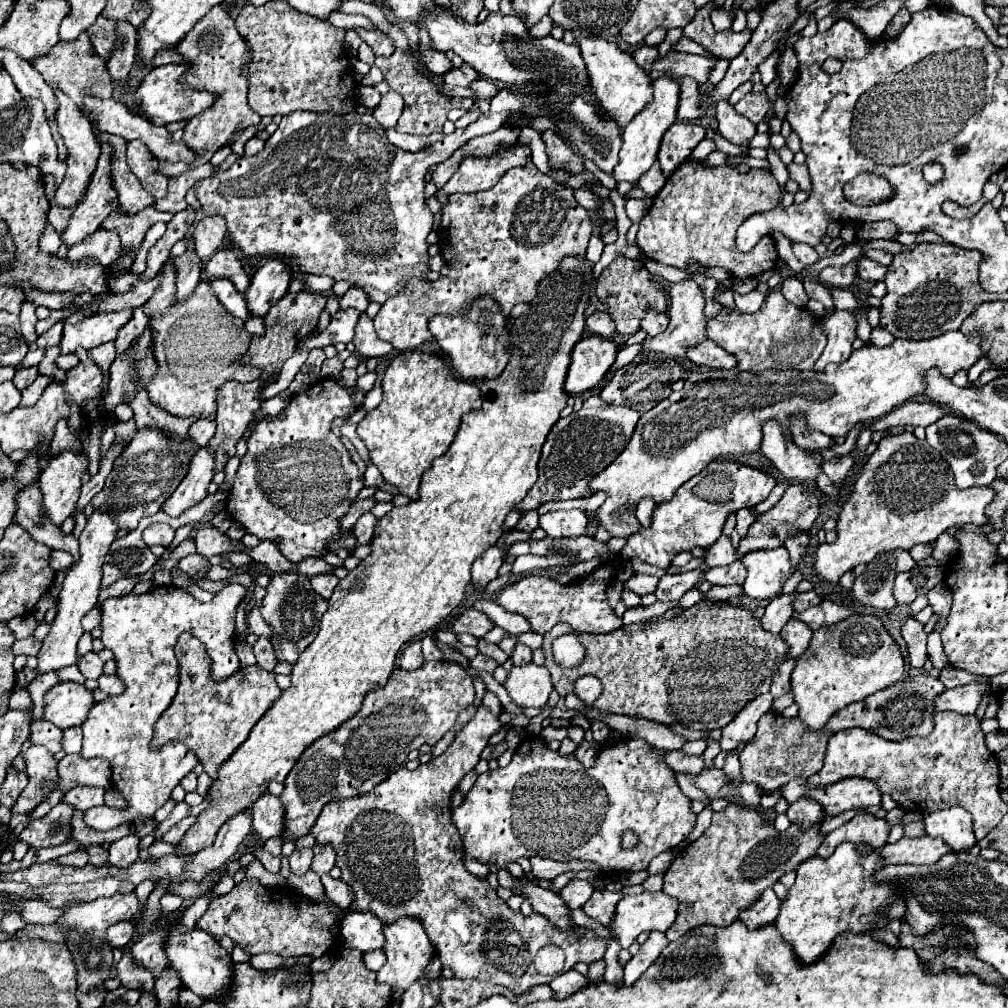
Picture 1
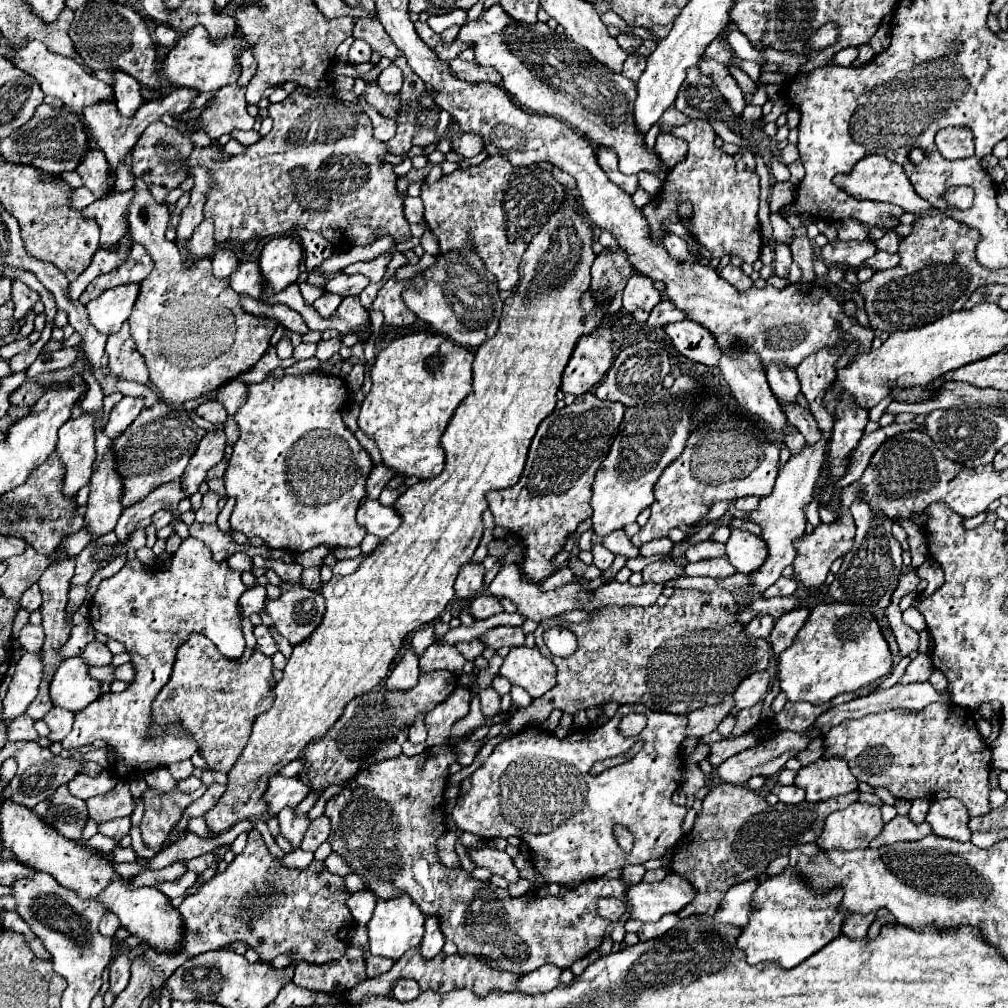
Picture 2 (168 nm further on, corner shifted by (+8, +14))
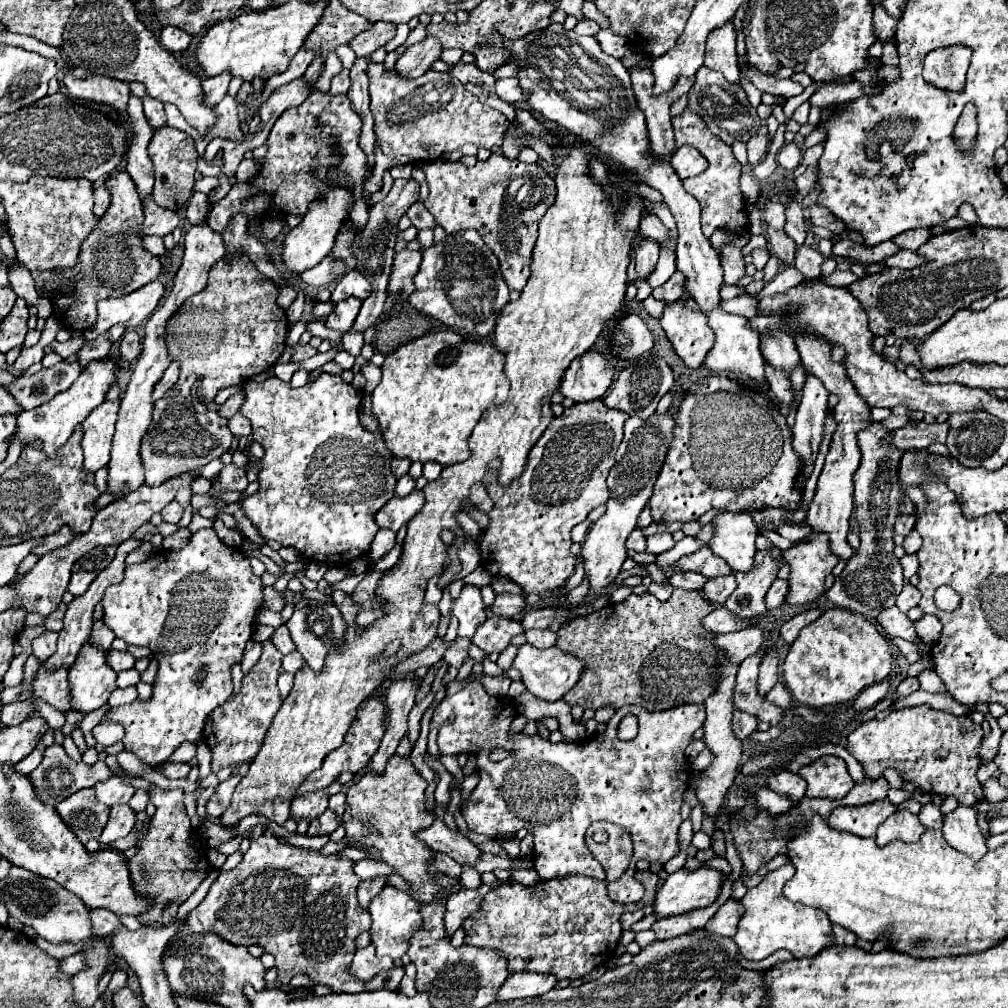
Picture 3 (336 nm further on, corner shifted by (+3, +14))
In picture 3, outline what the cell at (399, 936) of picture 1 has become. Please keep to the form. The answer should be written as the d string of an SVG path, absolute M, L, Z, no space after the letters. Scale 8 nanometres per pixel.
M386 885L380 895L376 895L372 899L372 903L368 905L368 913L372 917L372 927L370 927L370 939L372 945L376 947L376 955L390 955L392 959L400 959L406 951L408 951L408 939L412 937L412 933L416 929L420 929L422 925L422 917L420 917L420 903L406 891L400 891L392 885Z

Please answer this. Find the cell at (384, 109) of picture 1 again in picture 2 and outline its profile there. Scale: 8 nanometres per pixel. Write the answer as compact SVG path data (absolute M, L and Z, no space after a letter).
M389 65L385 71L381 71L381 75L377 77L377 85L385 91L385 93L399 93L403 83L403 75L401 69L395 65Z

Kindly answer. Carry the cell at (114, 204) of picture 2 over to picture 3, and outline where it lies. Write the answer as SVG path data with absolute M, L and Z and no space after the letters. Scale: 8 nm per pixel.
M148 197L144 201L144 215L146 215L146 219L142 223L142 235L164 237L164 235L172 233L180 223L180 217L176 211L158 207L152 197Z

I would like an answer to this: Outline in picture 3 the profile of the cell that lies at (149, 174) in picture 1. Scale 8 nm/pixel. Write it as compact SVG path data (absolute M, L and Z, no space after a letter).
M162 127L154 133L154 137L148 145L148 155L156 169L156 185L154 185L154 193L152 193L154 201L160 207L178 211L180 207L184 207L188 203L190 195L194 193L194 173L196 173L196 165L198 165L198 153L194 147L194 139L174 127Z

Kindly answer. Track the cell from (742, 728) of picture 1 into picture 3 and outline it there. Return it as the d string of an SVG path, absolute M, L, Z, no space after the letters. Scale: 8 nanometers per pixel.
M770 651L764 655L760 663L760 677L758 677L758 693L766 695L778 683L778 651Z

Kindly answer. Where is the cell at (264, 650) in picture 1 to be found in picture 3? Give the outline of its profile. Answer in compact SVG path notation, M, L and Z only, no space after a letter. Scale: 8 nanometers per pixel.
M280 625L280 627L272 633L272 643L276 645L276 649L278 649L282 655L288 655L288 653L292 653L292 651L296 649L286 625Z

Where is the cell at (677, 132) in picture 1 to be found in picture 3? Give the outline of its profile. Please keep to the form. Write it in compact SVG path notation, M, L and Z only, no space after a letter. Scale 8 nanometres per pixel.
M688 145L676 149L670 157L670 163L680 179L696 177L708 167L708 161L704 161L704 157L694 147L688 147Z

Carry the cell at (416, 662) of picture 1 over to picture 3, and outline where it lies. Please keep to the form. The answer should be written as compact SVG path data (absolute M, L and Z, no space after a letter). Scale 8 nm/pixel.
M398 679L386 691L386 707L390 713L390 721L388 721L388 729L380 741L380 747L372 757L370 771L376 775L384 773L388 759L394 755L400 739L406 735L406 721L408 721L410 709L414 707L416 689L418 689L418 681Z

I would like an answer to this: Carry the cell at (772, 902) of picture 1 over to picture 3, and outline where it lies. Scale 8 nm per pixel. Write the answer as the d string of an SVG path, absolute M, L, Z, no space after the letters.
M728 899L718 911L716 915L708 921L706 929L710 933L716 933L716 935L724 935L724 937L734 937L736 933L736 925L742 917L742 907L736 899Z

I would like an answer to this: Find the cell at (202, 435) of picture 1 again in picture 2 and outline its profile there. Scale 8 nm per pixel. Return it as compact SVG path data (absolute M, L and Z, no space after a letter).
M207 401L207 403L201 403L195 413L199 417L203 417L205 421L211 421L211 423L225 423L227 419L227 413L225 413L225 407L219 403L219 401Z

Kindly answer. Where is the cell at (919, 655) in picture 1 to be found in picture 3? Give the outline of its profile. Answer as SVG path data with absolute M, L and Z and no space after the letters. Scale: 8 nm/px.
M890 607L884 609L878 617L876 617L878 625L882 627L882 631L890 637L902 637L906 641L918 643L918 635L914 629L914 623L898 609L898 607Z

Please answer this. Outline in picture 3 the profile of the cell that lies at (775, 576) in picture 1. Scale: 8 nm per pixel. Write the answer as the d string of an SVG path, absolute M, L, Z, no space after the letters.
M722 511L712 519L714 537L710 539L712 553L722 557L734 571L750 571L754 565L754 539L758 525L748 513Z

